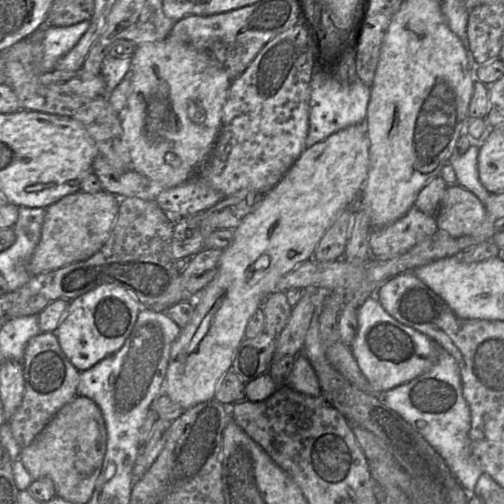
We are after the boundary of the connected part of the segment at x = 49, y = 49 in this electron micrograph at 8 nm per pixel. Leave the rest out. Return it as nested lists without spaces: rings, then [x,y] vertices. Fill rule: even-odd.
[[[84,20],[71,26],[51,26],[43,28],[43,60],[41,73],[52,72],[57,61],[68,53],[90,27],[90,20]]]

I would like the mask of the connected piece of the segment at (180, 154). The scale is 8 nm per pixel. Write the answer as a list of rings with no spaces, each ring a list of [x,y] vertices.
[[[168,36],[164,40],[137,45],[135,52],[131,56],[130,72],[131,87],[129,90],[127,103],[122,111],[119,112],[124,138],[128,145],[131,156],[130,168],[145,176],[157,189],[176,187],[187,182],[192,177],[196,177],[197,171],[210,156],[221,129],[222,110],[232,83],[226,71],[222,65],[218,61],[214,60],[214,58],[208,53],[200,51],[179,40],[169,39]]]

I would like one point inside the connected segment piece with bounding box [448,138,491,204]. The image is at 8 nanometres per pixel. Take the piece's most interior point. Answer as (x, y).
(465, 166)

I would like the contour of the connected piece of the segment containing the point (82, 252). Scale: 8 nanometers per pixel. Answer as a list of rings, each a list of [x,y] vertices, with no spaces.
[[[79,190],[49,205],[46,208],[40,240],[28,264],[32,276],[86,260],[99,251],[113,229],[119,200],[105,190],[96,193]]]

